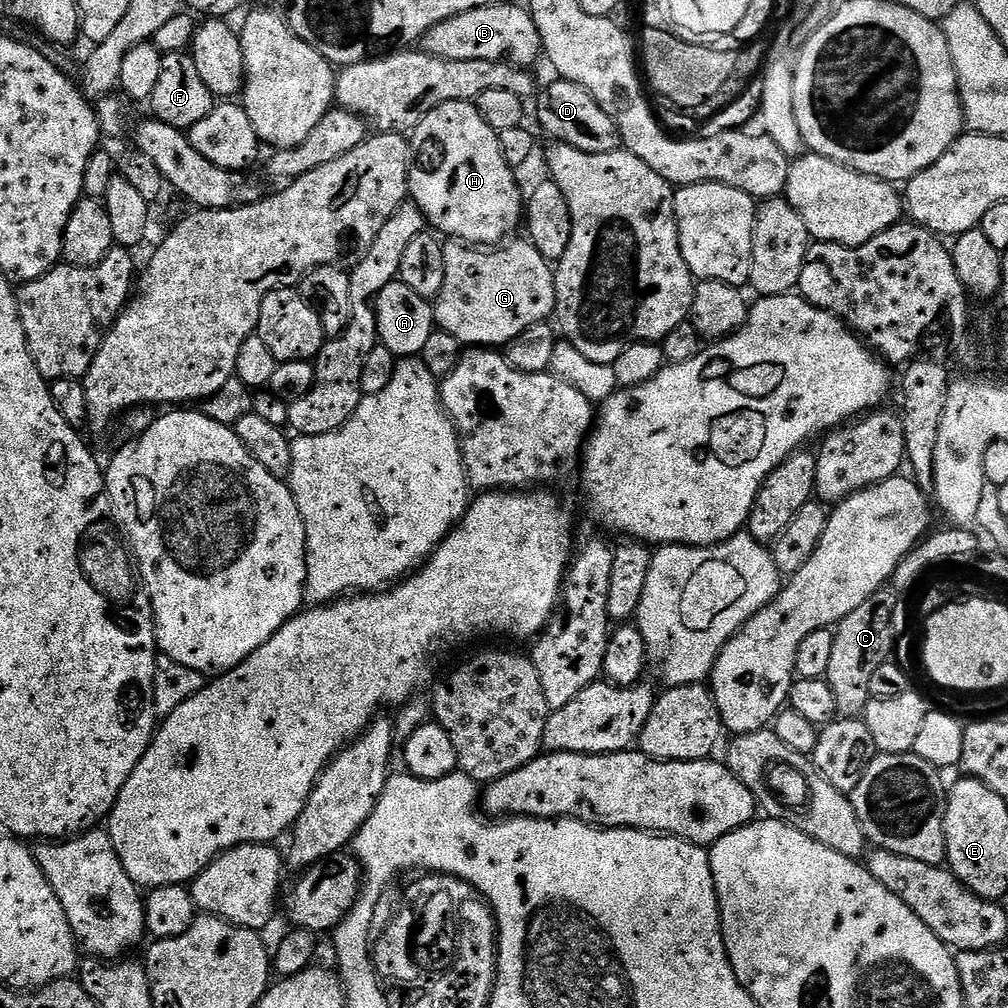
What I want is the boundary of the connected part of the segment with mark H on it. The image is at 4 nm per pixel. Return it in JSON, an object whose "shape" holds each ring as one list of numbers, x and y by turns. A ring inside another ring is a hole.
{"shape":[[466,100,446,102,430,110,430,114,426,114,426,118,422,118,422,122,411,133,410,143,414,163,408,175,408,195,411,203,420,207,425,221,437,233,469,246,496,246,507,241,519,224,521,227,526,216,525,193,520,193,517,173,506,162,506,158,502,158,499,135,488,125,486,118,482,118,475,103]]}

